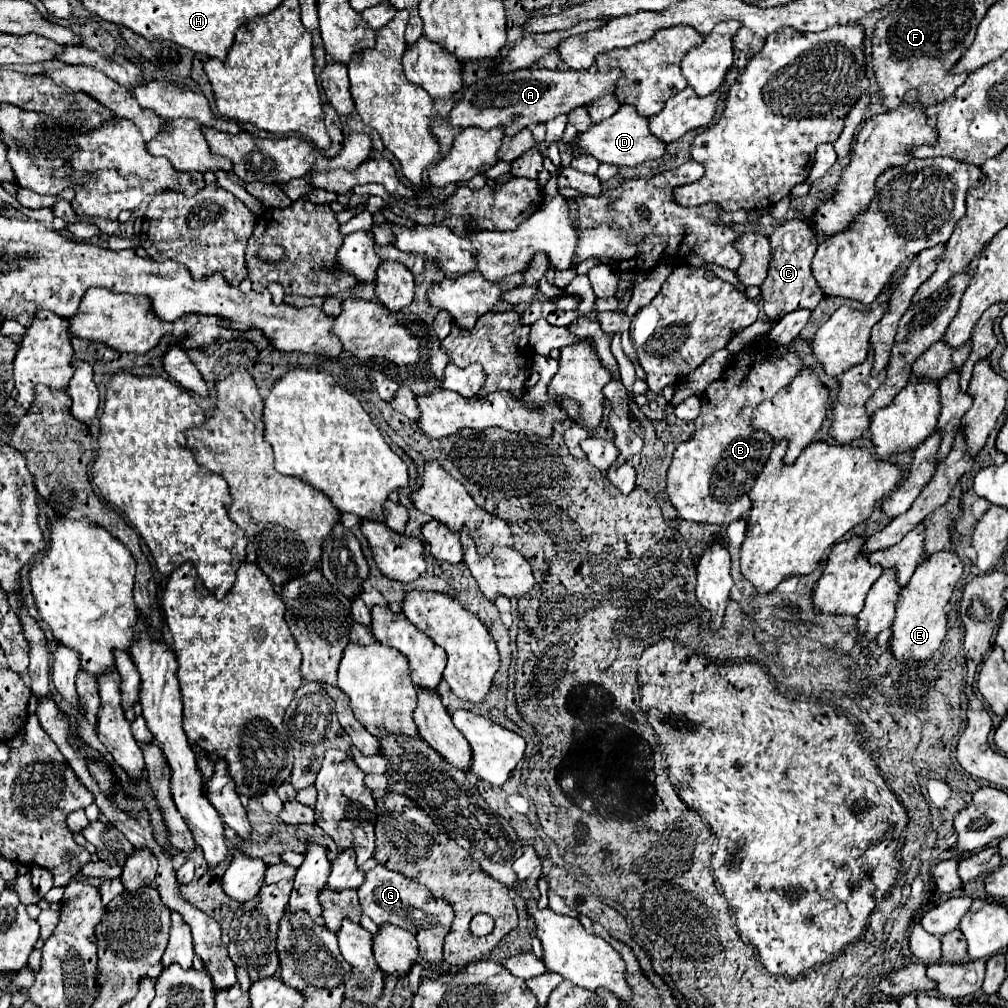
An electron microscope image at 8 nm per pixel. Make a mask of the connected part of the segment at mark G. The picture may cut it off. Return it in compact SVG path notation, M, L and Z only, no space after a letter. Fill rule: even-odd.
M376 864L372 870L366 872L366 878L362 886L358 888L362 914L370 916L378 926L390 922L394 926L400 926L414 934L418 940L418 952L428 962L442 962L442 946L444 936L448 934L452 922L454 922L454 910L448 902L442 898L434 898L426 886L420 886L406 876L388 870L382 864Z

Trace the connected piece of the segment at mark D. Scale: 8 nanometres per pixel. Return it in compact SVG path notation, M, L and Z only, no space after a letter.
M628 104L620 106L620 110L614 116L610 116L598 124L592 124L592 128L588 132L582 132L578 136L578 140L574 144L570 144L572 156L590 154L598 162L606 162L606 164L614 164L614 166L622 166L622 164L636 166L636 164L642 164L646 160L656 160L664 154L664 150L666 150L666 144L650 134L648 118L640 116Z

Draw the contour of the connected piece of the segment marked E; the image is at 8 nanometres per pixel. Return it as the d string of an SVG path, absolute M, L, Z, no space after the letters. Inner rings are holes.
M938 552L926 558L916 572L912 574L908 586L900 592L896 600L896 614L892 620L892 636L890 636L890 652L898 662L906 662L910 658L926 662L934 656L946 636L946 612L944 606L950 602L952 590L962 574L964 566L954 552Z

